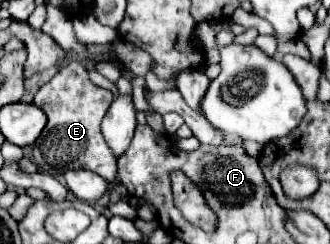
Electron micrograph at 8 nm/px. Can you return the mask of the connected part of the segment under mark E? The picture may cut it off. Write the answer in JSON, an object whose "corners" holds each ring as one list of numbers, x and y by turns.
{"corners":[[69,62,35,94,35,106,39,106,49,122,41,132,41,138,33,144,33,160,45,174,61,178,69,170,91,170,113,182,117,178,117,156,107,146,101,134,101,120,113,100,111,91,89,82,87,68,81,62]]}

